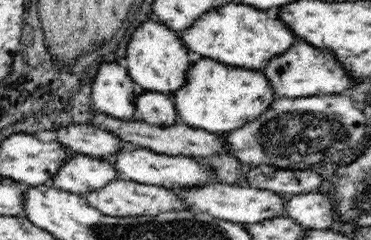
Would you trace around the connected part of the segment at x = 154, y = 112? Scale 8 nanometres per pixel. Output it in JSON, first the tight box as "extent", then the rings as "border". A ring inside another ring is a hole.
{"extent":[134,89,177,128],"border":[[[138,89],[135,105],[136,113],[134,117],[137,120],[145,120],[151,125],[161,128],[169,127],[177,119],[175,105],[163,93]]]}

